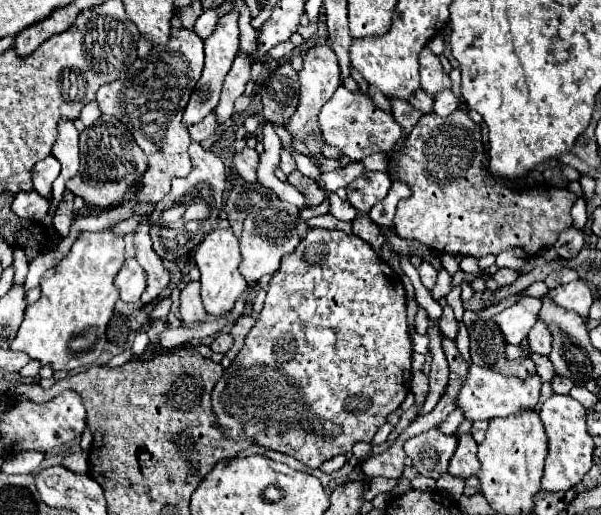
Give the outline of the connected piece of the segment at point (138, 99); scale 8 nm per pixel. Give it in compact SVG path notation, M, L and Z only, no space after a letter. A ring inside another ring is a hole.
M171 29L171 39L163 47L153 47L145 59L137 59L129 73L119 77L117 81L103 85L97 91L97 101L103 113L115 115L135 137L137 145L147 155L147 169L141 173L141 179L129 199L123 199L117 207L103 209L99 215L77 215L71 233L59 241L59 245L53 249L53 253L43 253L41 257L35 257L29 263L29 275L25 281L25 291L39 287L41 275L59 263L71 249L71 245L77 239L79 231L105 231L129 217L133 217L133 211L137 205L157 205L171 189L171 179L185 177L191 171L191 161L187 155L187 149L191 145L191 137L187 129L181 123L183 109L189 101L189 95L199 81L199 75L203 71L203 39L199 39L193 31L185 29Z

